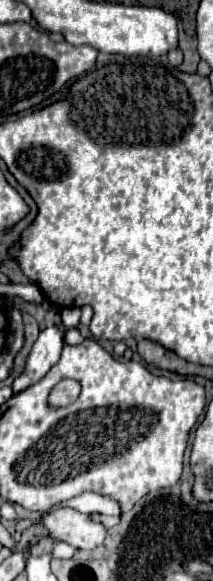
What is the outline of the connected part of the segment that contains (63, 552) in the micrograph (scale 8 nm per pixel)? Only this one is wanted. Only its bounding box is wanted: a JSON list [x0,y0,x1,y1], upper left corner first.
[51,542,77,559]

